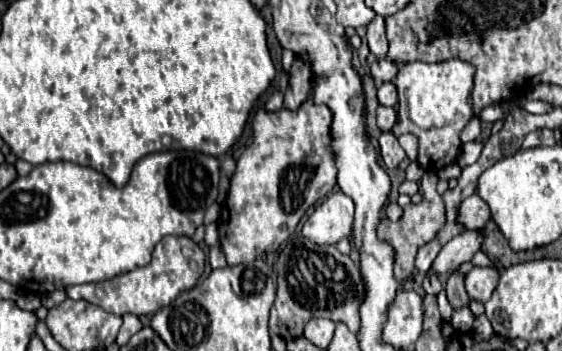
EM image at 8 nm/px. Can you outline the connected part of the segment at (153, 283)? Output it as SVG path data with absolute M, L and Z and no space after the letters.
M163 237L155 251L153 259L147 267L137 267L129 273L117 275L115 279L103 283L83 283L65 289L71 299L83 299L93 305L101 305L105 311L115 315L153 315L157 309L169 305L173 297L177 297L185 289L193 289L199 277L205 271L205 253L203 249L189 237Z

